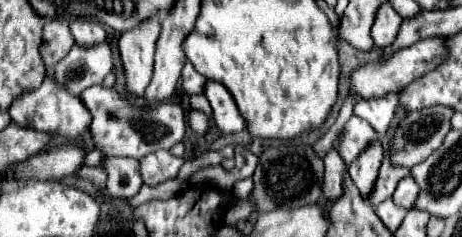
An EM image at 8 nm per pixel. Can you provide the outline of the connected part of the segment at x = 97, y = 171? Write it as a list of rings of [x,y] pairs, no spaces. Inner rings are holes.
[[[99,165],[99,167],[81,167],[81,169],[79,169],[79,177],[87,177],[87,179],[91,179],[95,185],[99,185],[99,187],[103,187],[103,185],[105,185],[105,179],[107,179],[105,171],[101,169],[101,165]]]

